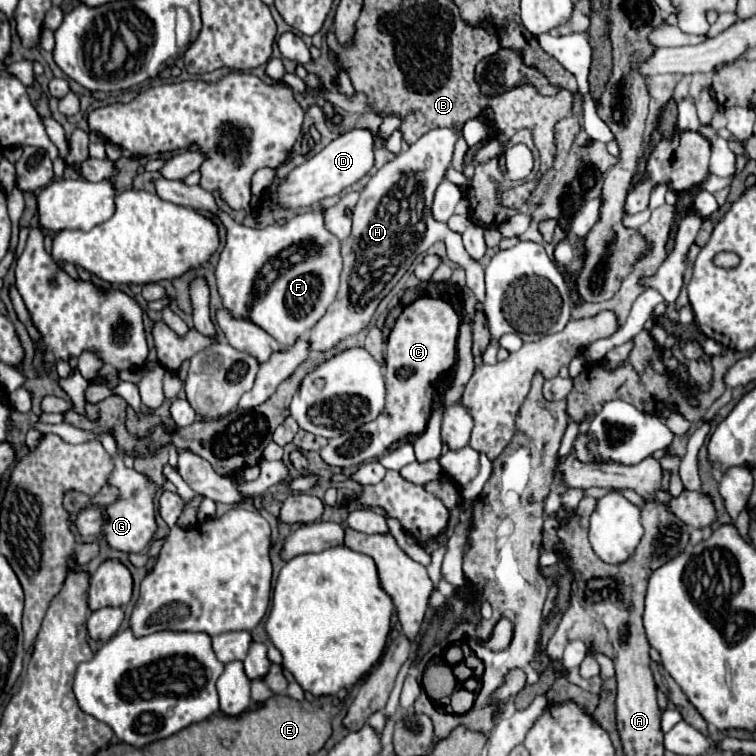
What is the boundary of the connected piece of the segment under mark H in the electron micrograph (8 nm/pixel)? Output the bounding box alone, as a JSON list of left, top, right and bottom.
[309,128,483,352]

